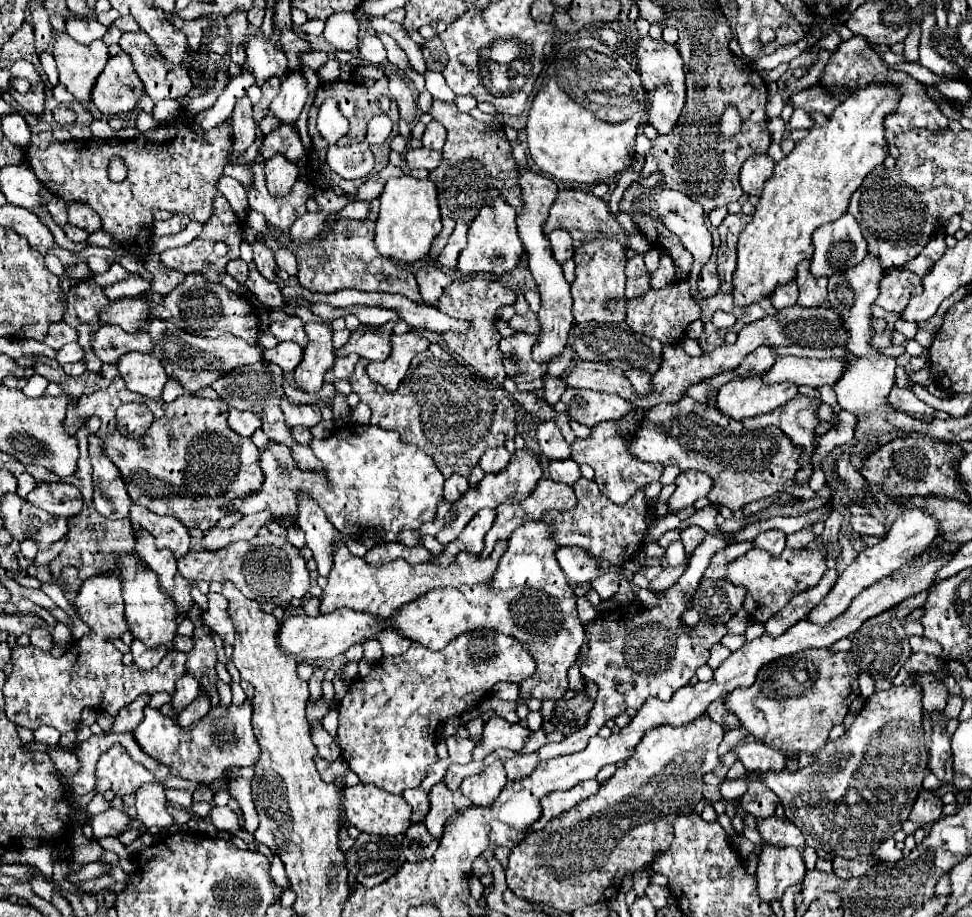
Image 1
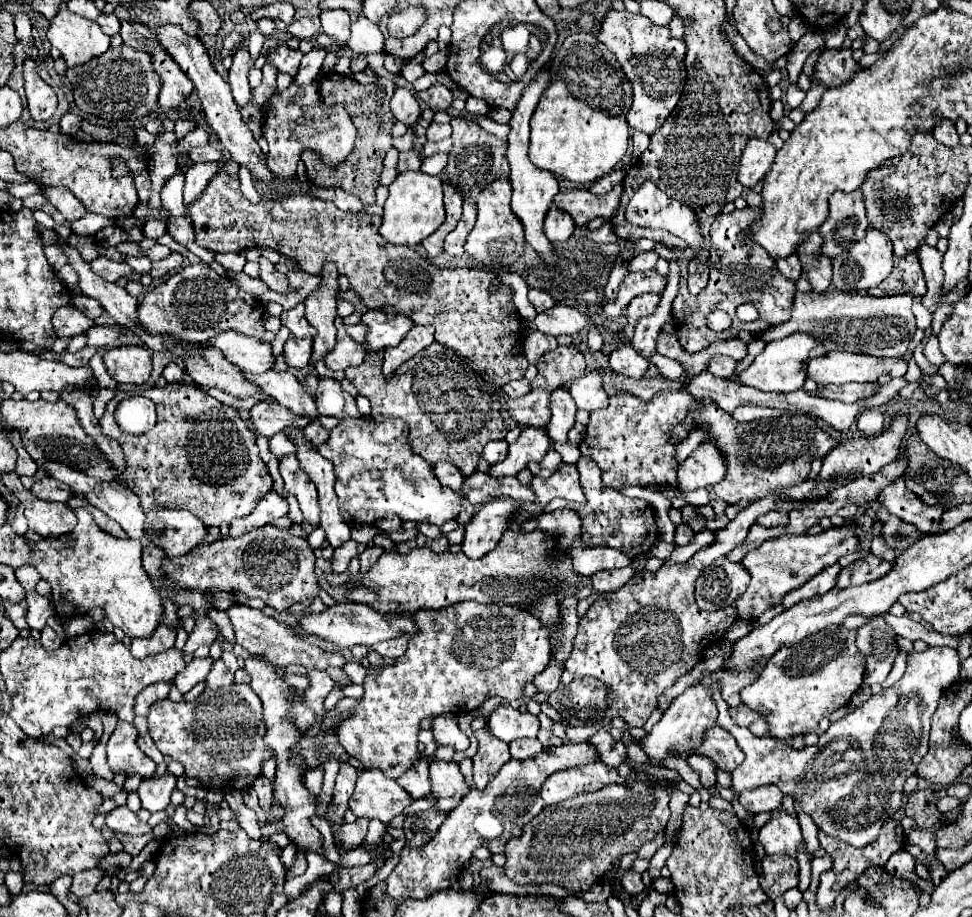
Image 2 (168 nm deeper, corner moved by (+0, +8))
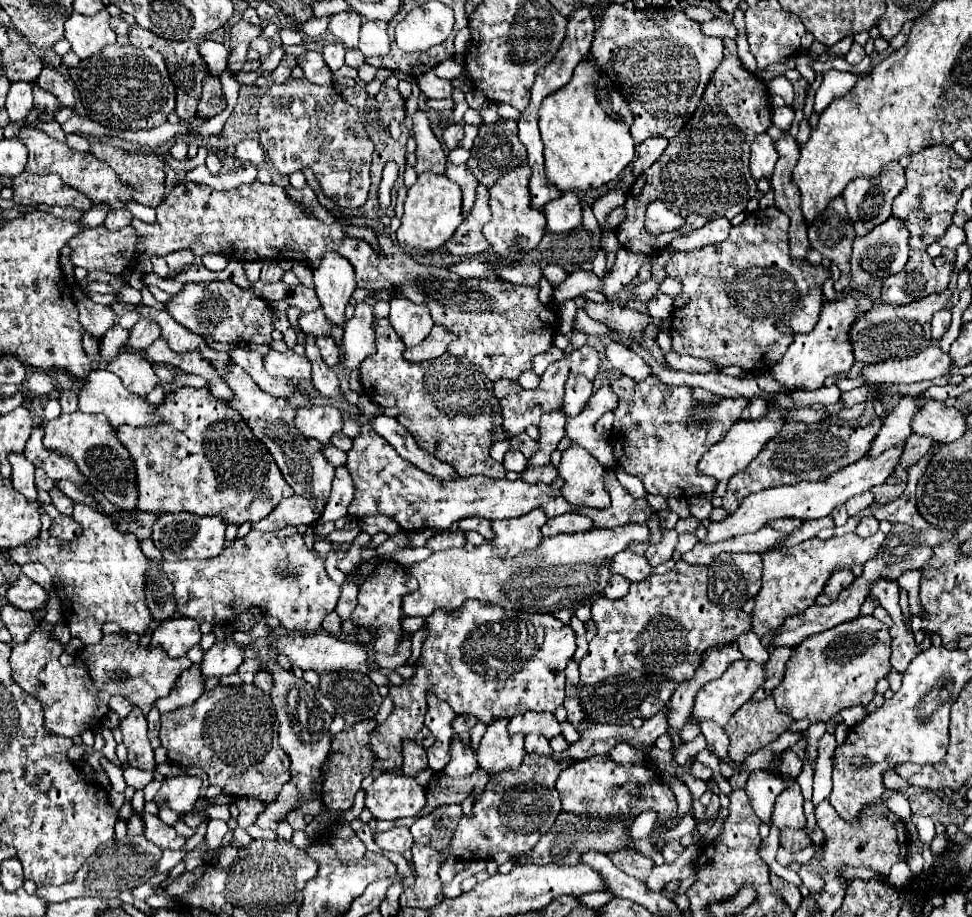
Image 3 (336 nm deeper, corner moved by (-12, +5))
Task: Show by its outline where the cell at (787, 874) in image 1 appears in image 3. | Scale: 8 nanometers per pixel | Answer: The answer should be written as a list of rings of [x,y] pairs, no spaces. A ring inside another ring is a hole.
[[[790,780],[786,790],[776,800],[772,824],[778,830],[782,830],[782,828],[804,828],[806,818],[804,818],[804,806],[802,804],[804,804],[804,800],[802,800],[800,786],[794,780]]]

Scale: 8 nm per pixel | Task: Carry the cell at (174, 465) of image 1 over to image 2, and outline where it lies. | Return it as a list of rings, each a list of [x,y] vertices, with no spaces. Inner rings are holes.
[[[168,383],[162,389],[153,386],[143,390],[141,395],[156,405],[158,421],[154,429],[150,429],[144,435],[130,435],[116,425],[114,411],[122,401],[122,393],[118,393],[106,405],[106,413],[100,419],[100,427],[104,435],[114,437],[120,443],[126,461],[126,471],[122,473],[120,481],[124,487],[128,487],[132,493],[138,495],[142,509],[144,511],[186,509],[194,513],[198,519],[202,519],[208,527],[218,527],[220,523],[230,523],[234,519],[250,515],[258,505],[258,501],[272,489],[272,477],[268,473],[266,463],[258,455],[254,433],[244,425],[238,411],[216,401],[196,385],[188,383]]]

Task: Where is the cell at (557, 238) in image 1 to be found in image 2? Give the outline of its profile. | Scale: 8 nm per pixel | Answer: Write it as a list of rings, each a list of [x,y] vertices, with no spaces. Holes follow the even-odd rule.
[[[552,205],[550,211],[546,213],[544,233],[546,233],[546,237],[548,237],[552,243],[556,243],[556,245],[566,243],[566,241],[572,237],[574,227],[576,227],[574,219],[572,219],[566,211],[562,211],[562,209],[558,209],[558,207]]]

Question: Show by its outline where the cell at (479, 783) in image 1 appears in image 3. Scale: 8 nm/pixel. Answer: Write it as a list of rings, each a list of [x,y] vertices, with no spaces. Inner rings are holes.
[[[500,718],[494,724],[490,724],[478,748],[478,766],[494,776],[504,770],[516,770],[526,754],[524,736],[510,736],[506,726],[506,718]]]

